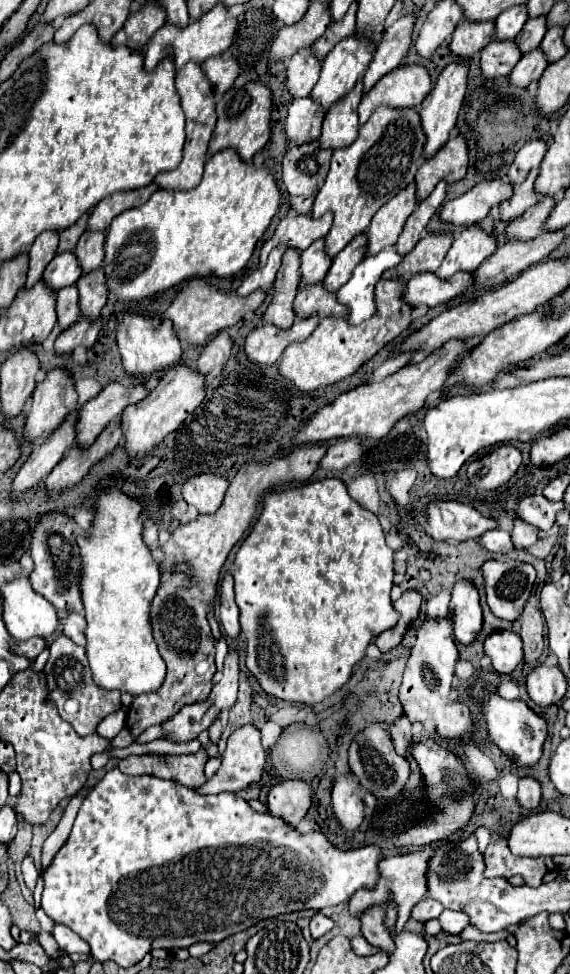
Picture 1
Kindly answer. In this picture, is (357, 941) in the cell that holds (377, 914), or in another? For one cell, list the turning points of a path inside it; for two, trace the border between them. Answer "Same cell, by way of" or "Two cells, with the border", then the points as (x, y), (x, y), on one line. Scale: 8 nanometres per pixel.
Two cells, with the border (361, 935), (364, 936), (364, 938), (367, 940), (367, 943), (372, 944), (372, 946), (377, 946), (379, 948), (379, 951)

